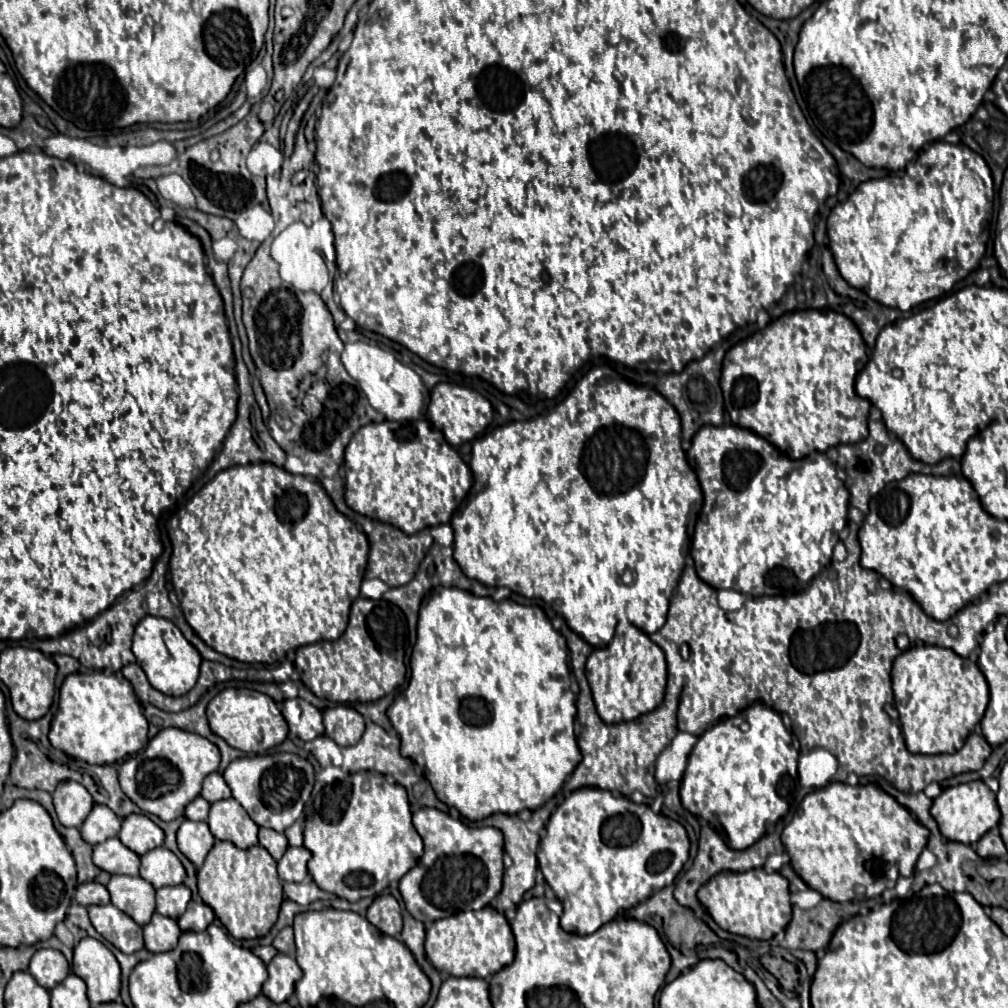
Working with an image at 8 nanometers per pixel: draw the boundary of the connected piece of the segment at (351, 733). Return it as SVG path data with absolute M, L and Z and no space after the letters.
M334 706L324 710L324 728L326 736L340 746L356 744L364 734L364 718L350 706Z

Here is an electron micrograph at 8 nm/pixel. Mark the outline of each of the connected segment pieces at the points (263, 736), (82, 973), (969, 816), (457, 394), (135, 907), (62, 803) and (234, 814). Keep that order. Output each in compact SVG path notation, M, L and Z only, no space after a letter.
M226 688L216 694L206 708L206 716L216 736L224 738L232 748L248 754L264 754L266 750L282 744L288 736L288 724L276 702L270 696L248 688Z
M88 936L76 944L72 970L86 982L92 1006L118 1000L120 966L116 956L100 940Z
M982 780L958 784L954 788L942 790L942 794L934 798L930 814L938 822L938 828L946 840L954 840L970 846L976 844L988 830L992 830L1000 822L1000 808L996 804L996 794Z
M440 382L432 388L430 392L430 404L428 404L428 420L440 428L440 432L444 432L444 438L448 440L448 444L452 444L454 448L474 440L478 434L482 434L486 430L486 426L492 422L492 406L490 402L478 394L476 390L458 386L458 384L446 384Z
M112 876L108 882L112 904L144 926L154 914L154 886L140 876Z
M72 780L60 782L52 794L54 798L54 808L58 814L58 820L62 826L74 826L80 828L90 814L94 800L88 794L88 790Z
M234 798L220 800L210 806L208 826L218 840L228 840L238 848L258 844L258 826Z

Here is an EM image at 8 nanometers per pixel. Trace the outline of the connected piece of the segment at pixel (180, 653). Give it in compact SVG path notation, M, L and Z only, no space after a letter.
M144 616L144 620L140 620L134 630L132 652L136 654L138 664L144 668L148 682L156 690L168 696L182 696L196 684L202 658L170 620L158 616Z

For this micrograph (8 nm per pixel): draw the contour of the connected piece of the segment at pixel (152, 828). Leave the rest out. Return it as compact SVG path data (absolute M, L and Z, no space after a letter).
M132 814L122 820L120 842L138 856L164 844L164 832L144 814Z

